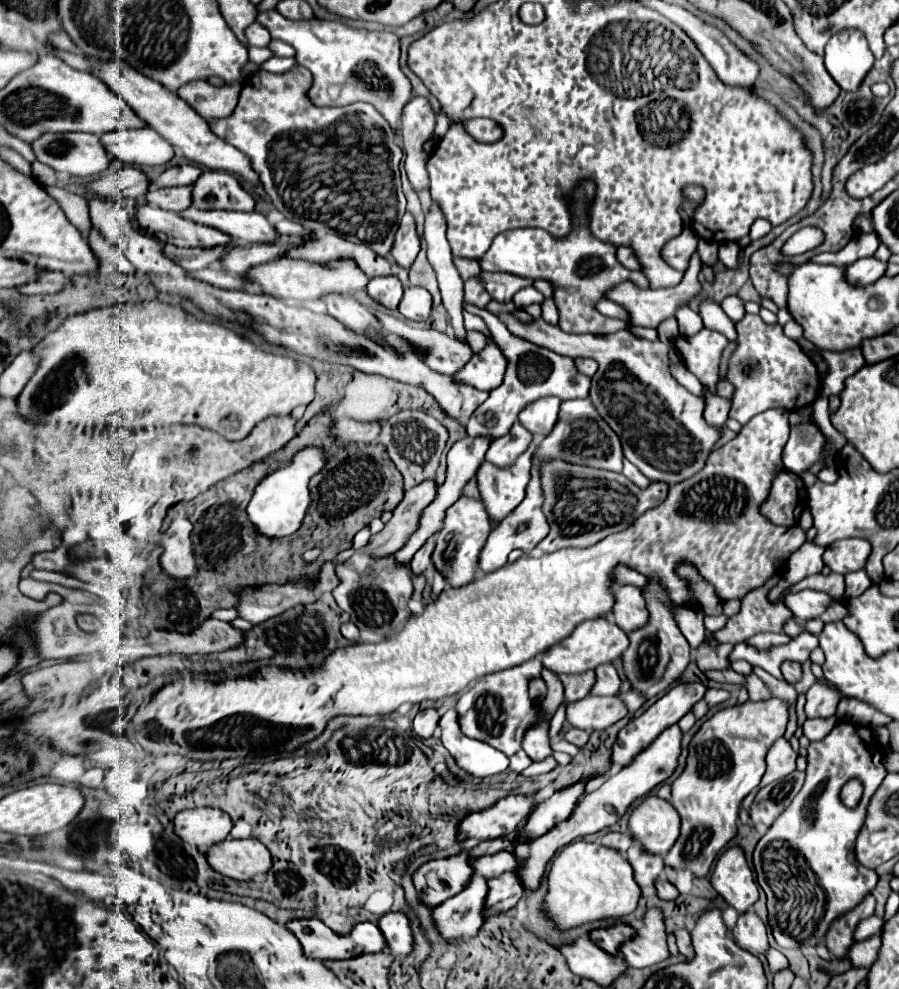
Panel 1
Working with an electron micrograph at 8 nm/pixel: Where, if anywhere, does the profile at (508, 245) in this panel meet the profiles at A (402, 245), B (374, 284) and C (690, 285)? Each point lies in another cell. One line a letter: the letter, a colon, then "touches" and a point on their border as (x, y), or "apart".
A: apart
B: apart
C: touches (626, 280)

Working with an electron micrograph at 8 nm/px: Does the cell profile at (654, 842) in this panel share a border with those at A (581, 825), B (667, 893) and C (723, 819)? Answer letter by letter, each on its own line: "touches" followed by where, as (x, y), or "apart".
A: touches (647, 794)
B: apart
C: touches (679, 827)

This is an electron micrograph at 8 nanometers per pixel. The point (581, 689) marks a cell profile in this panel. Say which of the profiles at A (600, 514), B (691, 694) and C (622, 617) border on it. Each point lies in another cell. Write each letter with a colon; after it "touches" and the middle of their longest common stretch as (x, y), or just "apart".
A: apart
B: apart
C: apart

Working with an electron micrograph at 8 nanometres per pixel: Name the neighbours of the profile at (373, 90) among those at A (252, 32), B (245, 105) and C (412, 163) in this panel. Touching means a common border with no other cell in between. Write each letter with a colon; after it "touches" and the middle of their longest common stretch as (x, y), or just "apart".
A: touches (265, 29)
B: touches (342, 105)
C: touches (403, 110)

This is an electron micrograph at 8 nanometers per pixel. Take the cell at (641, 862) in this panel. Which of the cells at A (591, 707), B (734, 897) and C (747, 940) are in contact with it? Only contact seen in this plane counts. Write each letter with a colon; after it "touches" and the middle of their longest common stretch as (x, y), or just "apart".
A: apart
B: apart
C: apart

